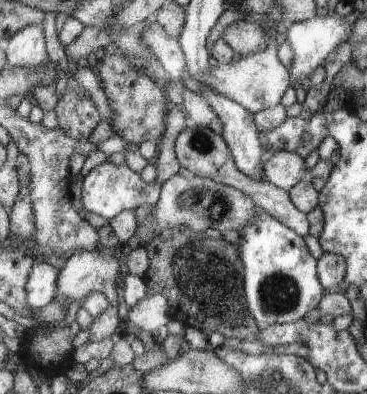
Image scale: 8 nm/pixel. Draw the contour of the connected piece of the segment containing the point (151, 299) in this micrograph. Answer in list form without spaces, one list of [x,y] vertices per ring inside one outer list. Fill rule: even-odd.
[[[162,294],[147,295],[144,300],[140,300],[136,306],[130,308],[125,321],[132,322],[141,330],[150,332],[162,326],[166,327],[173,318],[170,312],[168,299],[164,298]]]

